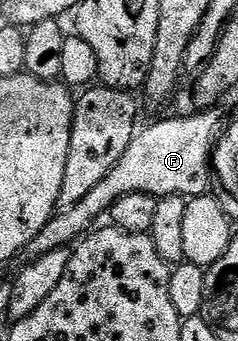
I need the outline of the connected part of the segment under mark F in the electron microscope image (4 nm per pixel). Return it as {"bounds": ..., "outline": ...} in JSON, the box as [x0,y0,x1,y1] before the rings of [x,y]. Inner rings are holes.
{"bounds":[23,111,222,261],"outline":[[[196,111],[193,117],[168,117],[165,121],[156,121],[153,125],[148,125],[137,131],[132,137],[130,147],[126,147],[126,155],[114,163],[114,167],[106,179],[100,183],[88,195],[78,199],[78,203],[65,205],[59,211],[52,214],[51,219],[38,231],[34,239],[24,248],[23,256],[28,261],[38,259],[42,255],[47,255],[49,251],[67,249],[73,243],[79,242],[85,235],[93,232],[96,220],[100,216],[107,214],[114,202],[124,193],[145,193],[157,199],[161,197],[183,197],[191,199],[193,197],[203,197],[209,192],[208,179],[210,183],[210,166],[213,164],[213,148],[222,133],[222,124],[216,111]]]}

